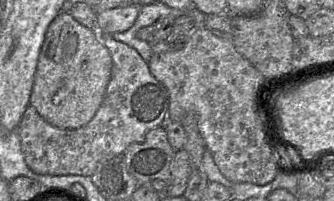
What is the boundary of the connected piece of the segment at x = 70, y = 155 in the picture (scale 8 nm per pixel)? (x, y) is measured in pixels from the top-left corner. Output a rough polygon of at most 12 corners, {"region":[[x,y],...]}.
{"region":[[108,33],[111,77],[93,118],[58,128],[28,105],[28,167],[91,177],[168,119],[169,94]]}

